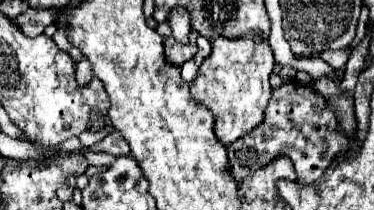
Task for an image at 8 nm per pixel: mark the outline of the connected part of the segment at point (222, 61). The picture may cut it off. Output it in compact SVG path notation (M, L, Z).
M214 38L212 54L200 66L196 80L190 84L190 94L196 102L206 104L214 114L214 134L220 144L230 146L234 140L252 132L264 120L266 104L270 100L270 74L274 56L268 42L254 42L250 38Z

